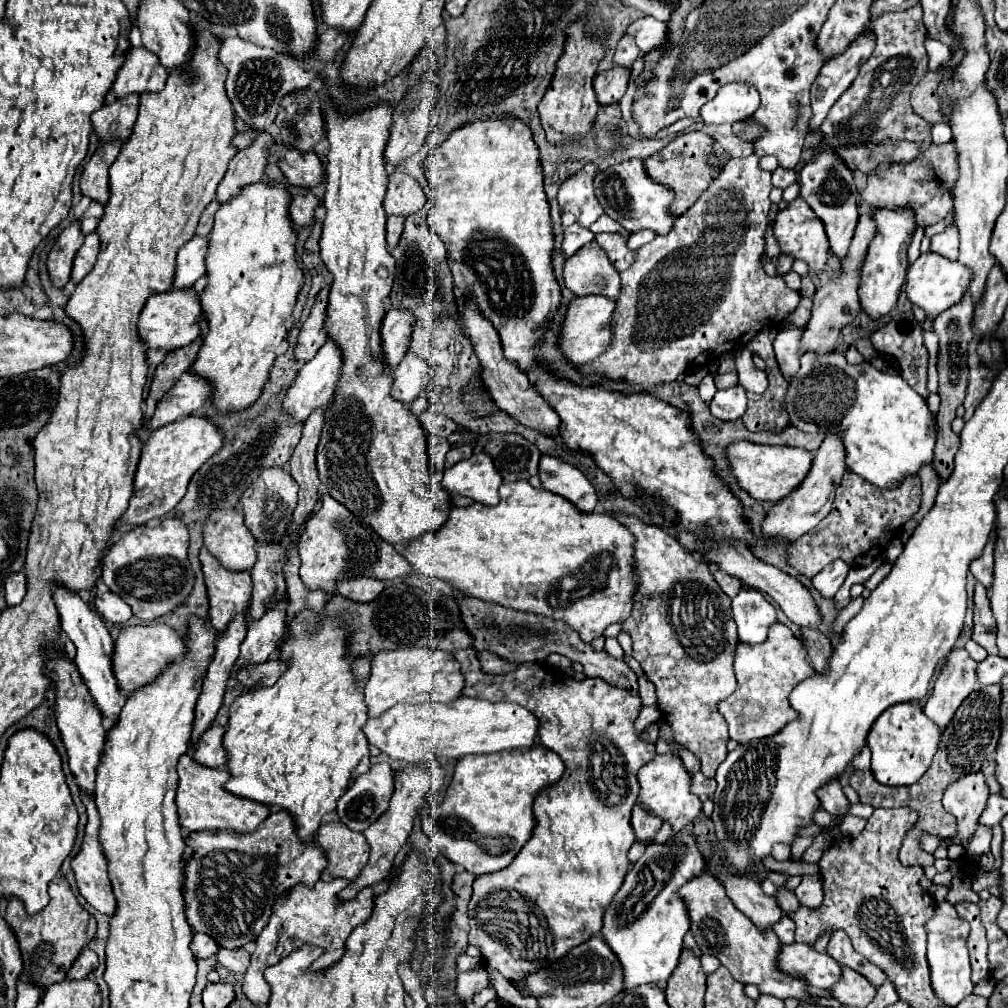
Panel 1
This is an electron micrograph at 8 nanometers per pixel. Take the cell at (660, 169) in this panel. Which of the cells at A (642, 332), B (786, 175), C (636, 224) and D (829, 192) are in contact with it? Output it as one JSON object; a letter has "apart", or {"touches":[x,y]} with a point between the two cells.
{"A":{"touches":[698,198]},"B":"apart","C":{"touches":[661,184]},"D":"apart"}

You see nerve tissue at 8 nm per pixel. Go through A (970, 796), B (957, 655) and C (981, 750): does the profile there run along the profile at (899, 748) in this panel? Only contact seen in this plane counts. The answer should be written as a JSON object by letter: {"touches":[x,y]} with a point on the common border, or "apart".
{"A":"apart","B":{"touches":[931,719]},"C":{"touches":[918,780]}}

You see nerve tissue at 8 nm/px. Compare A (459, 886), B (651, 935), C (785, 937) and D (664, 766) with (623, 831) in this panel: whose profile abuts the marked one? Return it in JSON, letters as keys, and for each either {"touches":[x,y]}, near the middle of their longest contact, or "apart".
{"A":{"touches":[471,889]},"B":{"touches":[612,898]},"C":"apart","D":{"touches":[637,779]}}

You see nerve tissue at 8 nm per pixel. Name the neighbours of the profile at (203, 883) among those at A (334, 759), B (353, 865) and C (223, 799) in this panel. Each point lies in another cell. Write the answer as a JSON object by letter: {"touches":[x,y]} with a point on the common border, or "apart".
{"A":{"touches":[292,827]},"B":{"touches":[324,855]},"C":{"touches":[230,829]}}

